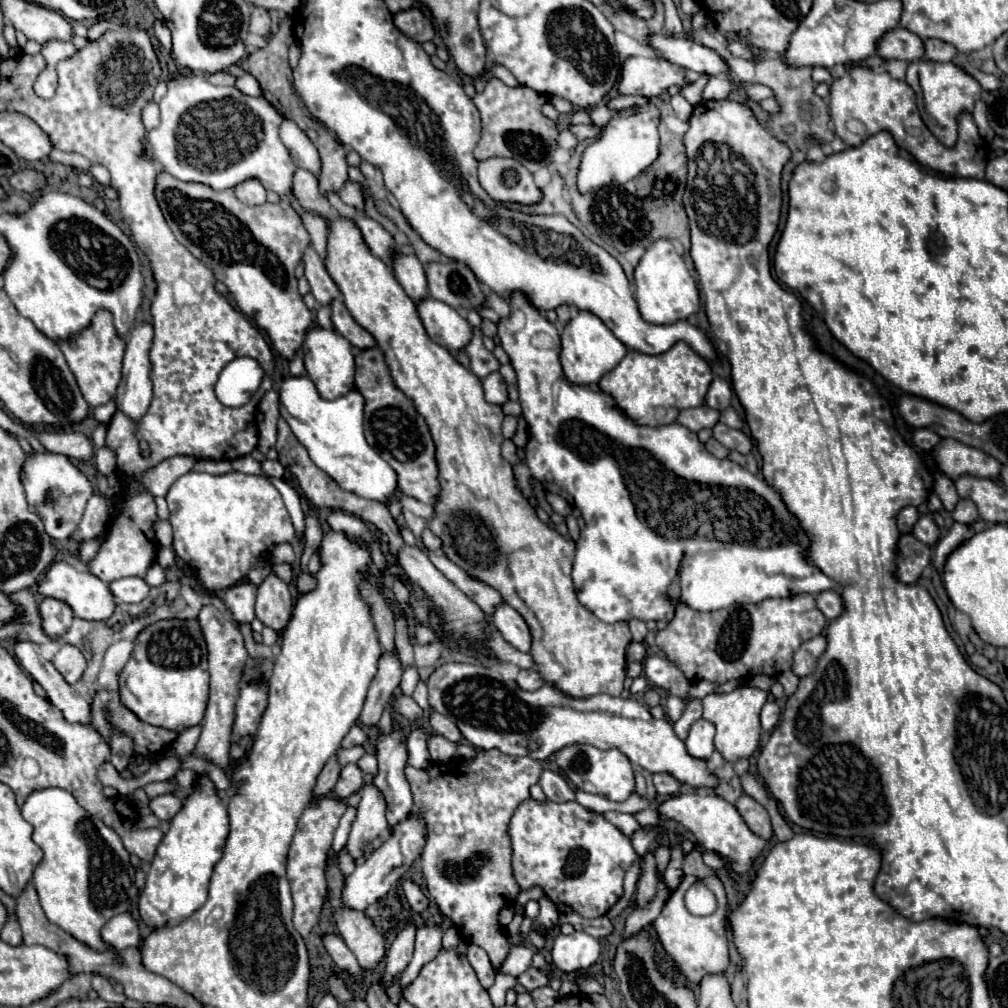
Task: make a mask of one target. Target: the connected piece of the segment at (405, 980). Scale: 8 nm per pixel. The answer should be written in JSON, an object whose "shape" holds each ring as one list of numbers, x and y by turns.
{"shape":[[432,924,432,926,424,926,418,930,416,934,416,948,414,948,414,956,408,964,408,968,404,970,404,976,400,976,398,984,402,988,406,988,420,972,420,968,434,960,436,954,442,950,442,936,444,936,444,930,438,926,438,924]]}

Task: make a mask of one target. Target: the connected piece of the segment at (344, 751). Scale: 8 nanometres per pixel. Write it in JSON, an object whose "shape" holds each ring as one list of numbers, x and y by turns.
{"shape":[[354,746,354,748,340,748,340,750,336,752,336,758,338,758,338,762,340,762,342,766,346,766,346,764,350,764,350,762,358,762,360,756,364,756,364,754,366,754,366,750,364,750,362,746]]}

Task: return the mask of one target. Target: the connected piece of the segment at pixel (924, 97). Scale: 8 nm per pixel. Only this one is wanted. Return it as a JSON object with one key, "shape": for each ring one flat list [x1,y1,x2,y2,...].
{"shape":[[920,60,910,63,908,66,906,82,915,92,916,104,925,125,946,148,952,148,958,140,956,116,962,110,972,112,974,102,980,100,982,86,978,84,978,80,954,62,924,62,924,60]]}

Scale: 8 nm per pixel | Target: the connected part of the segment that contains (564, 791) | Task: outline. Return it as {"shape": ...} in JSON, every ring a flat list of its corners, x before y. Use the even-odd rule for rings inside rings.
{"shape":[[544,770,540,774,539,780,544,794,548,800,552,802,568,802,568,800,576,800,576,792,568,786,568,782,564,780,564,776,552,770]]}

